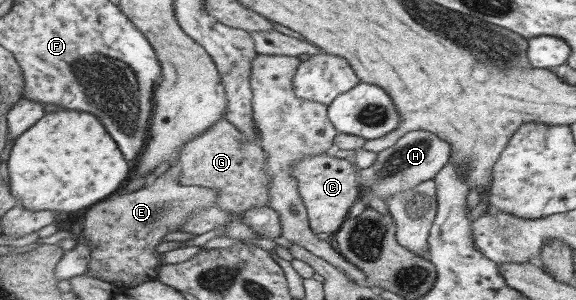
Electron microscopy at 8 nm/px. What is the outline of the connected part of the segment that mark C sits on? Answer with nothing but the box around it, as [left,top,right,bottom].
[291,153,363,234]

